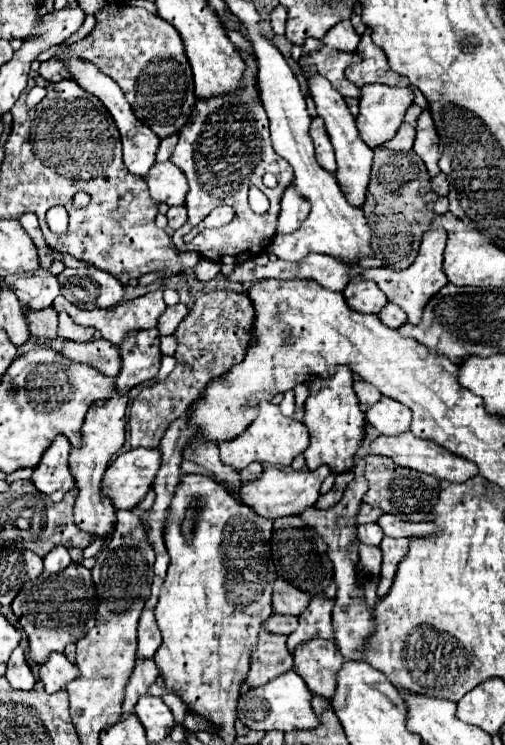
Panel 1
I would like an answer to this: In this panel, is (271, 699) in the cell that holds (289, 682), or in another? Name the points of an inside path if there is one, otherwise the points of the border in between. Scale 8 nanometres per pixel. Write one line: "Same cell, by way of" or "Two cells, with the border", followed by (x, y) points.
Same cell, by way of (271, 698)

